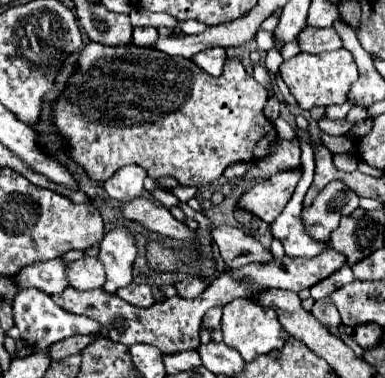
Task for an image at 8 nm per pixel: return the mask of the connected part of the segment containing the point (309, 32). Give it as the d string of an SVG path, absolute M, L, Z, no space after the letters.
M307 25L305 31L301 31L297 41L299 41L299 49L305 51L305 53L333 51L333 49L339 49L343 45L333 27L317 29L317 27L311 27L311 25Z

